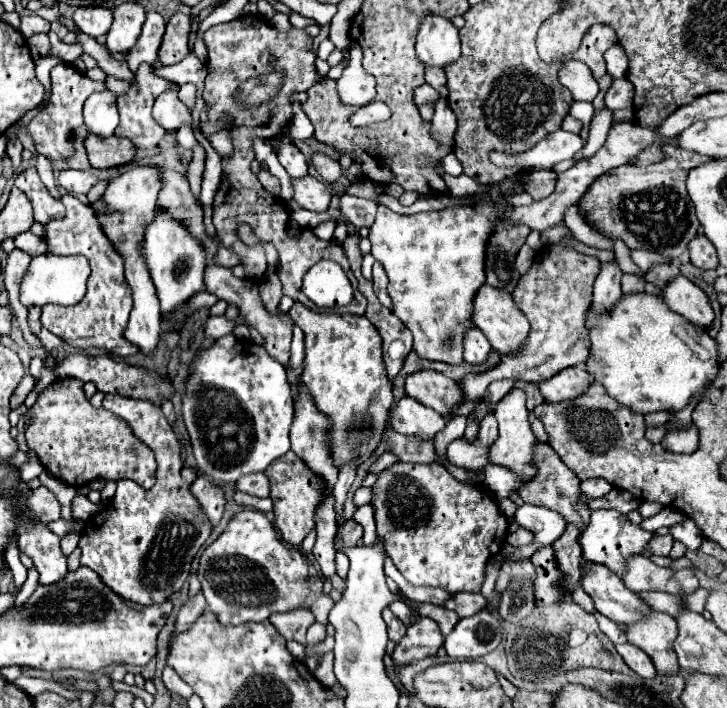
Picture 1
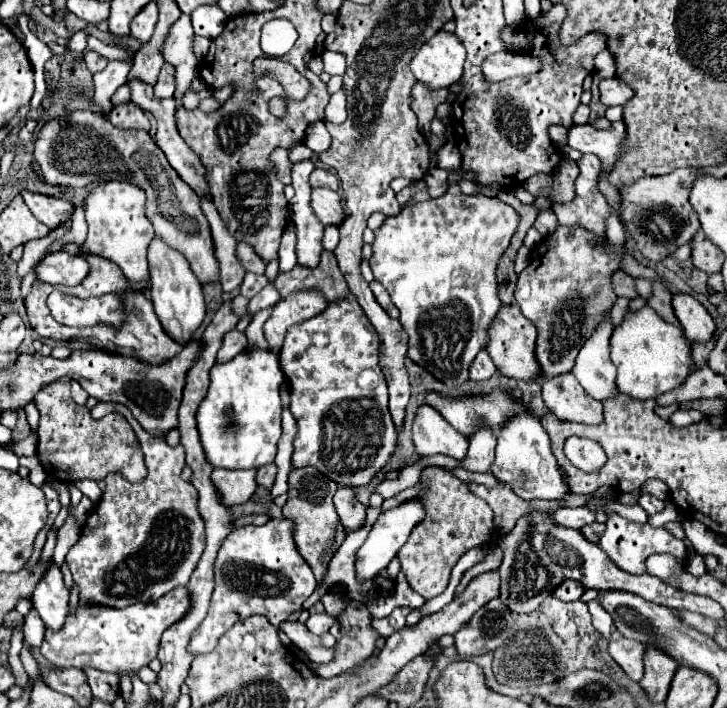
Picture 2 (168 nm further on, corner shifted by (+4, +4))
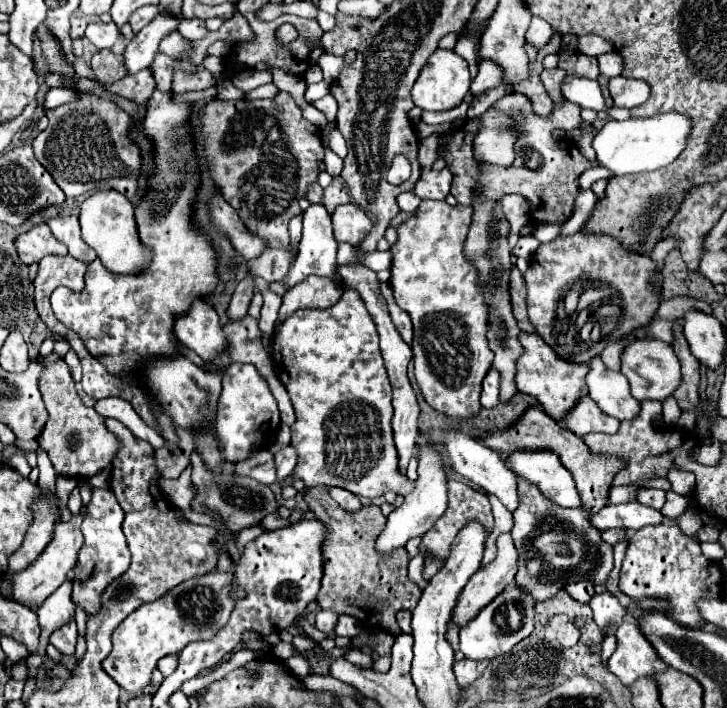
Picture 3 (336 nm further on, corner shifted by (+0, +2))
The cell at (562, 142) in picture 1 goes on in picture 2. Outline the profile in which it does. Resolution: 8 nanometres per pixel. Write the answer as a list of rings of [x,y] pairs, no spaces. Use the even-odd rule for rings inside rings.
[[[614,122],[610,130],[596,130],[590,124],[570,126],[568,130],[568,146],[580,152],[592,152],[600,158],[604,170],[612,170],[612,164],[620,156],[622,142],[626,138],[626,126],[622,122]]]

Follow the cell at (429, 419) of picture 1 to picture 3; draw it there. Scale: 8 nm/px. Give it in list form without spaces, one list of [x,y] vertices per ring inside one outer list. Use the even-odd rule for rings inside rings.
[[[460,430],[446,432],[446,452],[448,452],[448,460],[450,460],[452,468],[454,468],[458,474],[462,474],[464,478],[468,478],[468,480],[474,482],[476,486],[480,486],[486,494],[494,494],[496,498],[500,498],[500,502],[502,502],[510,512],[516,510],[516,506],[520,504],[520,500],[518,500],[516,484],[514,484],[514,474],[512,474],[512,470],[506,468],[506,464],[504,464],[504,460],[500,458],[498,452],[490,450],[490,448],[484,446],[482,442],[472,440],[470,436],[466,436],[466,434],[460,432]]]

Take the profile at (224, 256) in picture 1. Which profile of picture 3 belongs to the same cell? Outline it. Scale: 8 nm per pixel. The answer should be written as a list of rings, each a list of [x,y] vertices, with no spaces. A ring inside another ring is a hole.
[[[294,246],[268,248],[262,256],[248,260],[248,268],[254,276],[260,276],[270,284],[276,280],[284,280],[284,274],[288,274],[294,258],[296,258]]]

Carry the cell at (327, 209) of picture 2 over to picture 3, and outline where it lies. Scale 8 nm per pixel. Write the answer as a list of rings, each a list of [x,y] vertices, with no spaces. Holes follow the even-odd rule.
[[[356,204],[338,206],[336,212],[332,214],[332,224],[336,240],[354,246],[358,246],[368,236],[368,230],[372,230],[370,216]]]

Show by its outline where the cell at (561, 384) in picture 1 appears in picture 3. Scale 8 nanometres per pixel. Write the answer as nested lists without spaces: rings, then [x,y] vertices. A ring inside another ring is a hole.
[[[586,396],[574,406],[574,410],[568,412],[568,416],[564,418],[564,426],[582,438],[584,434],[590,434],[590,432],[616,434],[616,430],[620,428],[620,422],[604,414],[598,408],[598,404],[590,396]]]

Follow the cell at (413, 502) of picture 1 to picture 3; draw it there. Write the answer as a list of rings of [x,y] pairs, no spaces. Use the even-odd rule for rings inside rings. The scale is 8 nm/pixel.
[[[450,482],[450,484],[448,484],[448,494],[450,494],[448,510],[446,510],[444,516],[432,526],[432,532],[428,532],[428,534],[422,538],[420,550],[432,554],[432,558],[428,558],[428,560],[426,560],[426,566],[424,566],[424,576],[426,576],[426,580],[430,580],[430,578],[440,570],[440,566],[442,566],[444,560],[446,560],[446,554],[450,552],[452,540],[456,538],[456,534],[460,532],[460,528],[464,528],[470,520],[480,520],[480,522],[484,524],[486,532],[492,530],[492,510],[490,510],[490,502],[488,502],[488,496],[486,496],[482,490],[476,490],[476,488],[472,488],[470,484],[464,484],[464,482]]]

